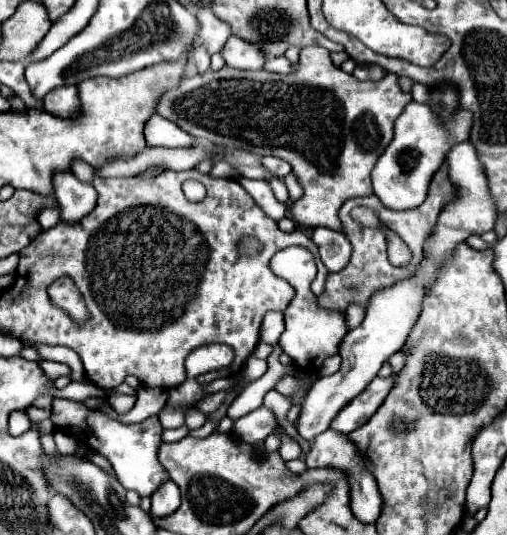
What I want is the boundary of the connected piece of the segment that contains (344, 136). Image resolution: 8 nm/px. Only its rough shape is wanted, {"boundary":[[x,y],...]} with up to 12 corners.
{"boundary":[[327,49],[299,71],[183,75],[155,113],[275,155],[305,227],[341,231],[411,93]]}

